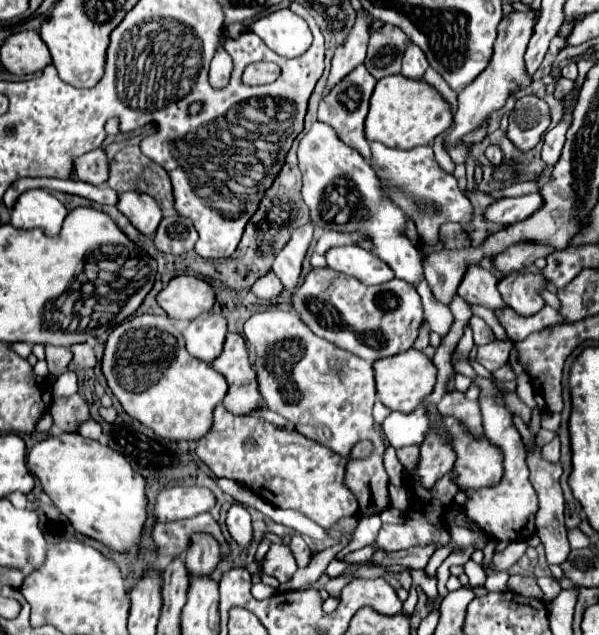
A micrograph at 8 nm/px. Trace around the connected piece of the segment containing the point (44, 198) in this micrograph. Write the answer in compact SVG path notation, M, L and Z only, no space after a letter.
M30 189L18 197L10 223L18 229L42 229L48 237L56 237L66 215L66 207L52 193Z

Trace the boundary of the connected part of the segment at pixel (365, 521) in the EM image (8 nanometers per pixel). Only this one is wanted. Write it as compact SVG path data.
M379 513L360 518L352 541L337 554L336 559L342 560L348 553L373 544L381 526Z

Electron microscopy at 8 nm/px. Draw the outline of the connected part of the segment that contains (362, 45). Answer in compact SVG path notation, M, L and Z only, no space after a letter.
M360 9L360 13L356 13L356 23L352 27L352 31L348 33L346 41L342 45L338 45L334 59L332 59L332 69L330 69L330 77L328 77L328 89L334 87L342 77L346 77L356 65L360 65L366 59L366 51L368 51L368 41L372 37L370 29L368 29L368 21L372 21L372 15L366 9Z

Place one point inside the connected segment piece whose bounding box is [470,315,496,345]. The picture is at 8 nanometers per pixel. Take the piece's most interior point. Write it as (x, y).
(482, 333)

